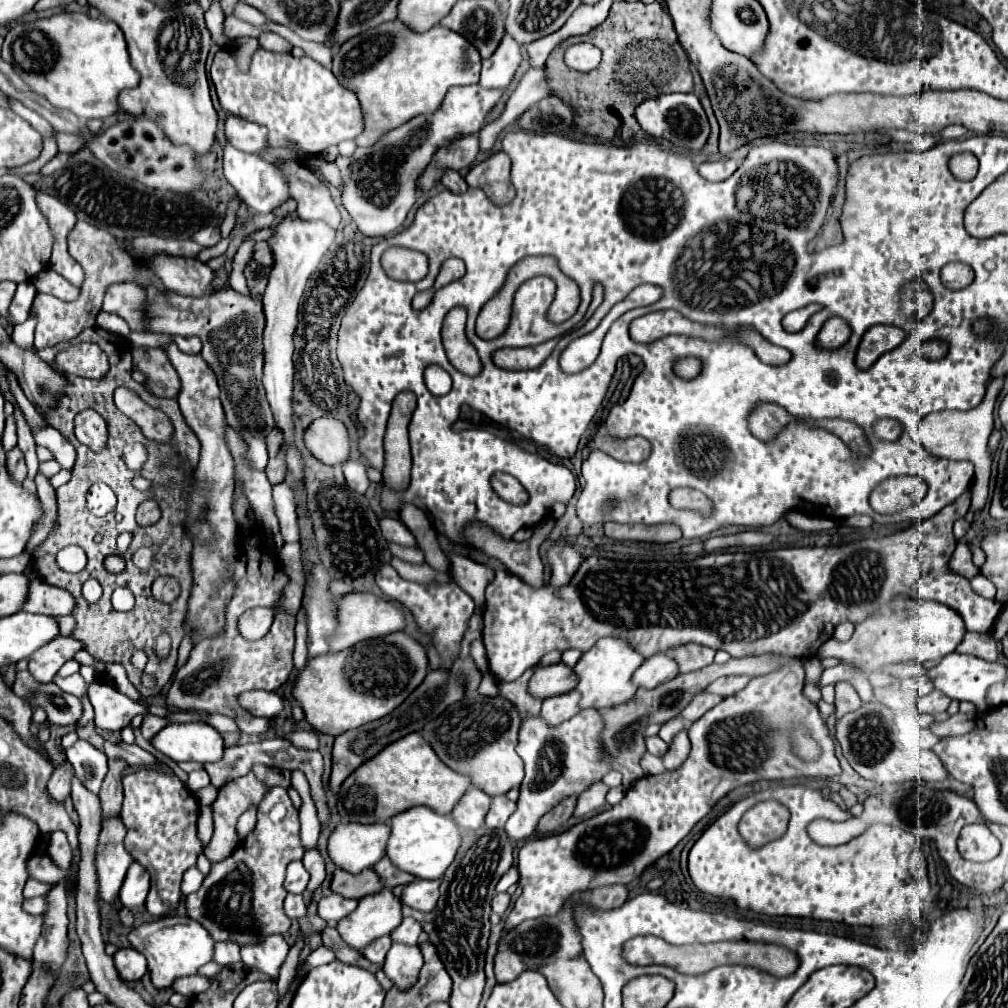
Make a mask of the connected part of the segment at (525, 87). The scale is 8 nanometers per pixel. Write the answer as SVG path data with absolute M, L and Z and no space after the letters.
M545 66L541 68L531 68L521 84L517 86L517 90L511 94L507 106L505 106L505 112L501 114L499 120L487 124L479 134L481 134L481 150L489 150L497 138L497 134L501 130L505 130L509 124L513 124L523 112L527 112L533 104L541 102L543 98L551 96L553 90L549 86L549 80L547 80L547 72L545 72Z

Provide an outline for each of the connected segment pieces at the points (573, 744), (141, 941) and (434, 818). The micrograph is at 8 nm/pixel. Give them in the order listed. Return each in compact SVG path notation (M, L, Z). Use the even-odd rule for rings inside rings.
M595 710L595 722L563 722L559 726L547 724L541 716L531 716L521 724L517 754L525 764L525 778L517 810L505 824L509 840L519 842L533 836L537 820L571 794L581 794L593 782L609 772L609 758L599 746L603 720Z
M165 916L141 924L139 928L131 930L129 942L133 944L135 950L139 950L147 958L151 982L157 988L169 988L177 978L197 974L201 966L213 960L215 952L215 940L211 938L211 934L195 920L181 916Z
M413 806L407 812L393 816L391 820L391 838L387 844L387 856L391 862L413 874L415 878L437 880L445 874L461 846L461 828L447 814L437 814L429 806Z

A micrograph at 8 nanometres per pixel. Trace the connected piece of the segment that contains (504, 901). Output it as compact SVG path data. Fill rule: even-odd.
M495 894L495 898L493 898L493 912L503 916L507 912L509 904L511 904L511 896L509 894Z

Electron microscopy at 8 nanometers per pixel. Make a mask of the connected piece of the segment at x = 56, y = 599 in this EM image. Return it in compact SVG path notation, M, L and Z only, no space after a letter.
M31 578L29 582L29 592L27 592L27 602L21 608L23 612L33 612L33 614L49 614L49 616L67 616L73 612L73 598L69 592L47 586L39 582L37 578Z

